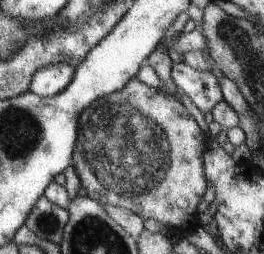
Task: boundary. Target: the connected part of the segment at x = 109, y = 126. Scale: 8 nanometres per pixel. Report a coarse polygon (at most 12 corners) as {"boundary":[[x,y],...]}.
{"boundary":[[136,77],[81,116],[88,197],[185,238],[206,134]]}

